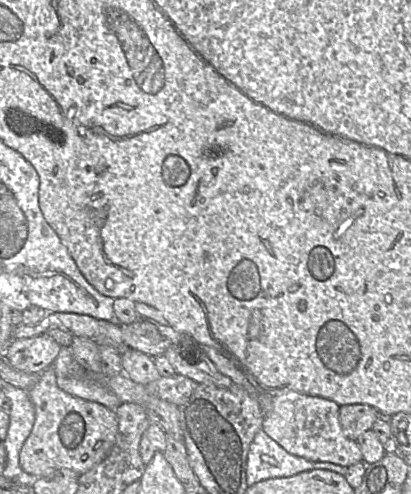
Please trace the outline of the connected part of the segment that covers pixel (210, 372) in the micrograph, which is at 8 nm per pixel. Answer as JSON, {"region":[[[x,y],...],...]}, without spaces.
{"region":[[[171,346],[165,352],[164,356],[172,365],[175,373],[185,376],[197,384],[213,384],[217,387],[229,388],[232,386],[232,380],[218,372],[213,363],[200,351],[195,353],[200,358],[197,365],[189,365],[178,353],[180,346]]]}

